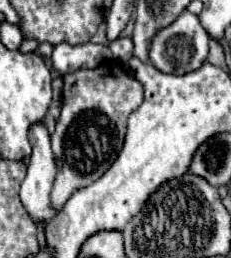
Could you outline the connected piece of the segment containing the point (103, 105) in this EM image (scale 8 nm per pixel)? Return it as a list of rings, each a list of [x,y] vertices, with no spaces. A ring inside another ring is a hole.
[[[107,61],[103,69],[81,69],[63,77],[61,117],[51,135],[53,155],[59,169],[51,191],[51,207],[55,211],[65,205],[73,191],[91,185],[113,165],[123,147],[127,117],[131,111],[135,111],[135,107],[139,107],[141,101],[141,83],[127,75],[123,65],[117,61]],[[87,131],[95,131],[97,137],[87,135]]]

